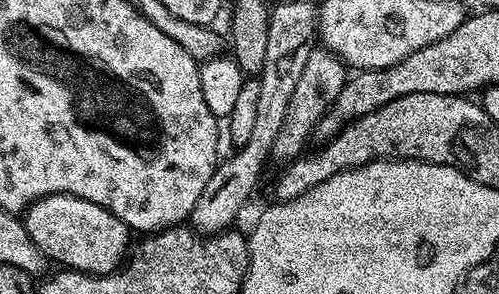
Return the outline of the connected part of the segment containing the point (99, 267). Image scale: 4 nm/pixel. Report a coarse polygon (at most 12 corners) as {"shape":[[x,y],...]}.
{"shape":[[55,194],[23,213],[54,265],[116,272],[131,229],[103,206]]}

